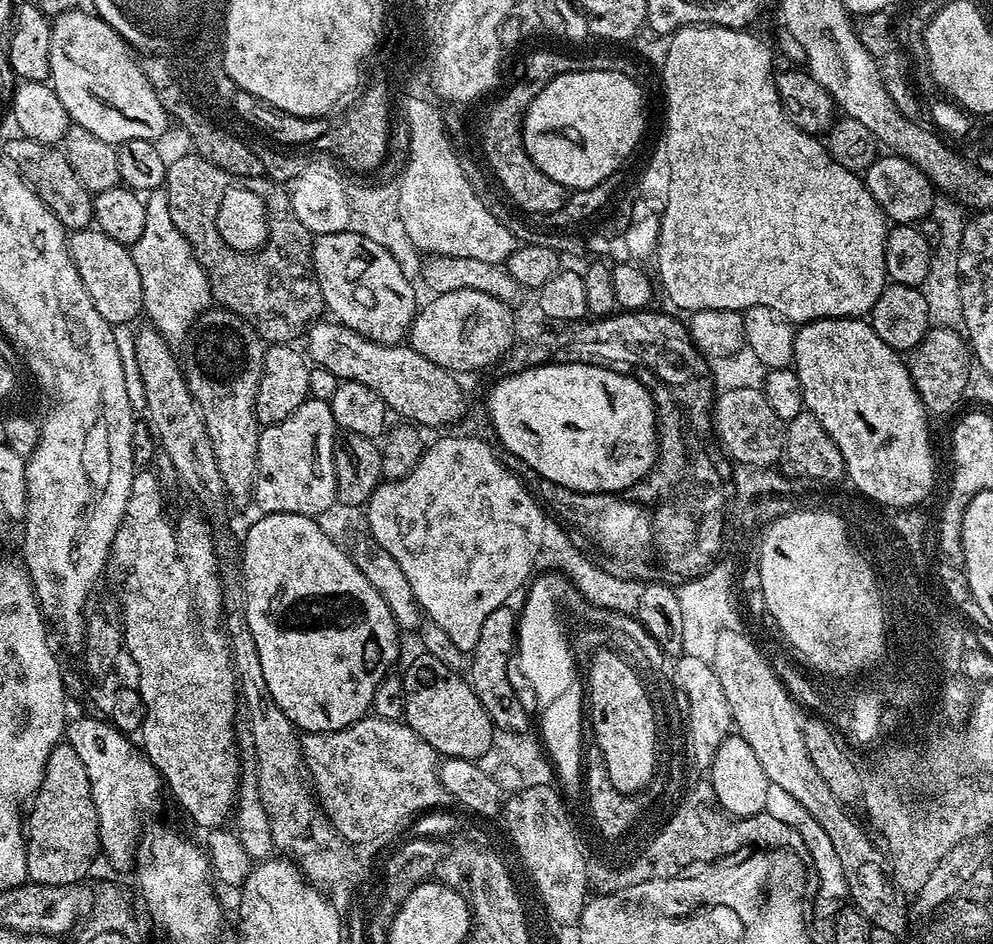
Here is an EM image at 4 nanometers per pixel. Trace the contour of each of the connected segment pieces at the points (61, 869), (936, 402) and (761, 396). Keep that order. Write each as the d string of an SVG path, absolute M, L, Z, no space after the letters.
M55 759L46 762L40 790L31 801L32 813L26 816L26 866L28 879L34 884L79 884L92 868L96 852L101 851L100 827L94 798L87 782L80 784L52 784L56 772Z
M929 327L920 345L912 349L906 363L920 401L929 413L952 412L959 406L960 399L965 399L968 379L974 375L974 357L967 339L957 329Z
M737 389L720 392L713 405L713 421L716 435L718 434L723 448L734 460L733 463L766 468L773 467L776 464L775 461L783 457L786 424L771 409L763 389Z

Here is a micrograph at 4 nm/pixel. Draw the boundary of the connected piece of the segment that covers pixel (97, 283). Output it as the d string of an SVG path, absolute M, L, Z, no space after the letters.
M93 226L73 231L68 236L68 252L94 306L98 306L98 314L102 314L108 324L128 326L136 315L144 312L142 278L138 278L138 267L125 245L114 242L114 238L106 238L106 234Z

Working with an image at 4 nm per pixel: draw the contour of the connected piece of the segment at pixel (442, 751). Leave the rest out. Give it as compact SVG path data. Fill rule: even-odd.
M419 654L402 672L405 724L426 738L441 757L479 761L492 748L492 719L486 714L471 683L459 671L444 666L437 658Z

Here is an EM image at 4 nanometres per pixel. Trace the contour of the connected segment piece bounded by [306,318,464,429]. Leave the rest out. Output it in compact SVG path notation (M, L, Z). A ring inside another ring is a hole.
M332 318L313 323L306 333L306 356L317 368L330 370L340 381L362 382L378 393L393 413L417 426L440 428L452 424L464 412L464 392L448 369L422 358L410 346L375 344ZM425 424L425 426L423 425Z

